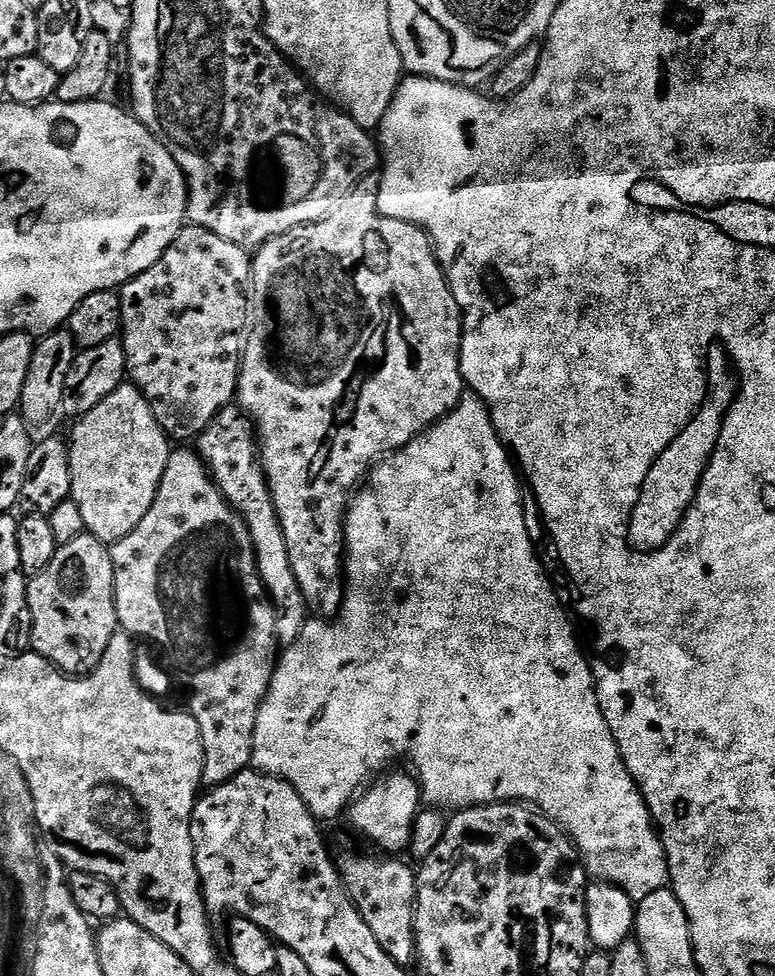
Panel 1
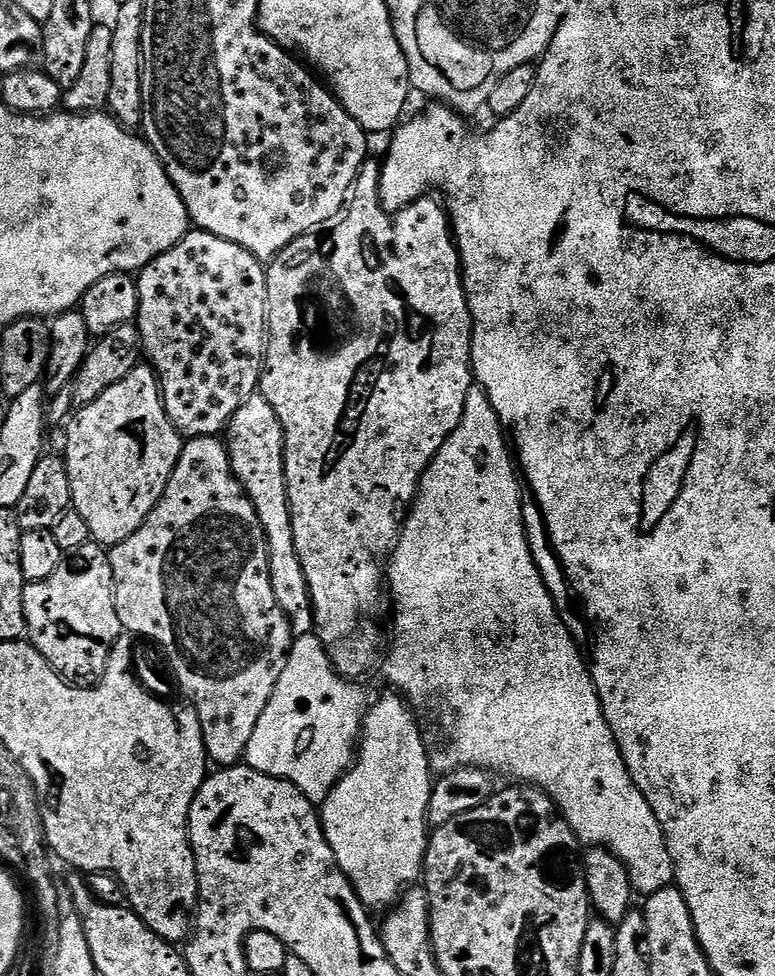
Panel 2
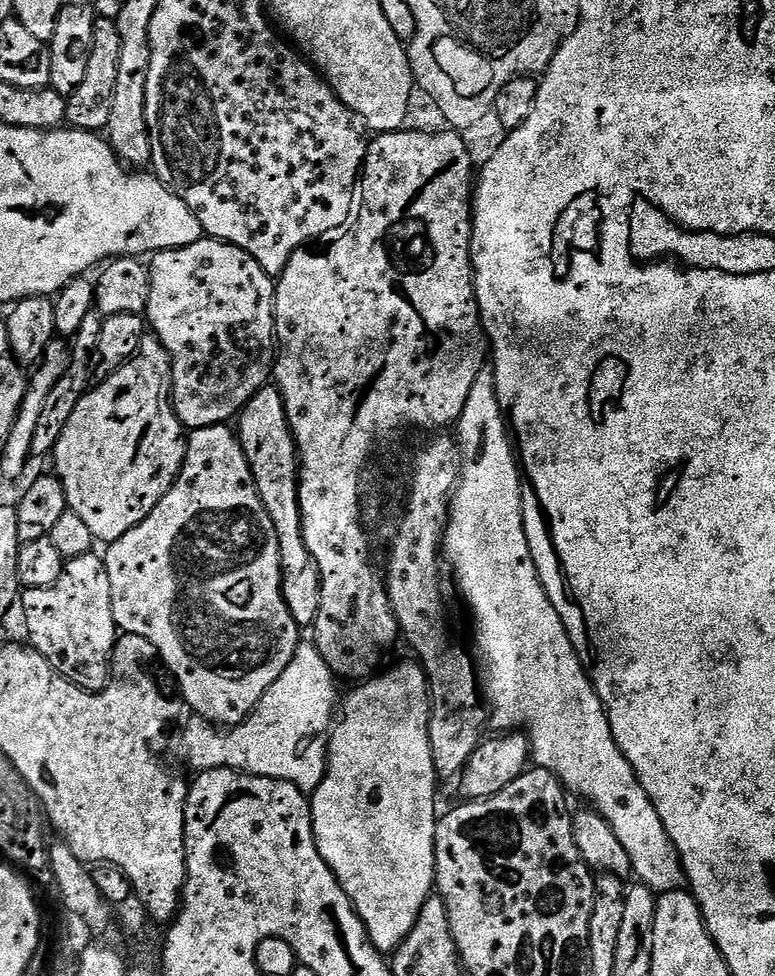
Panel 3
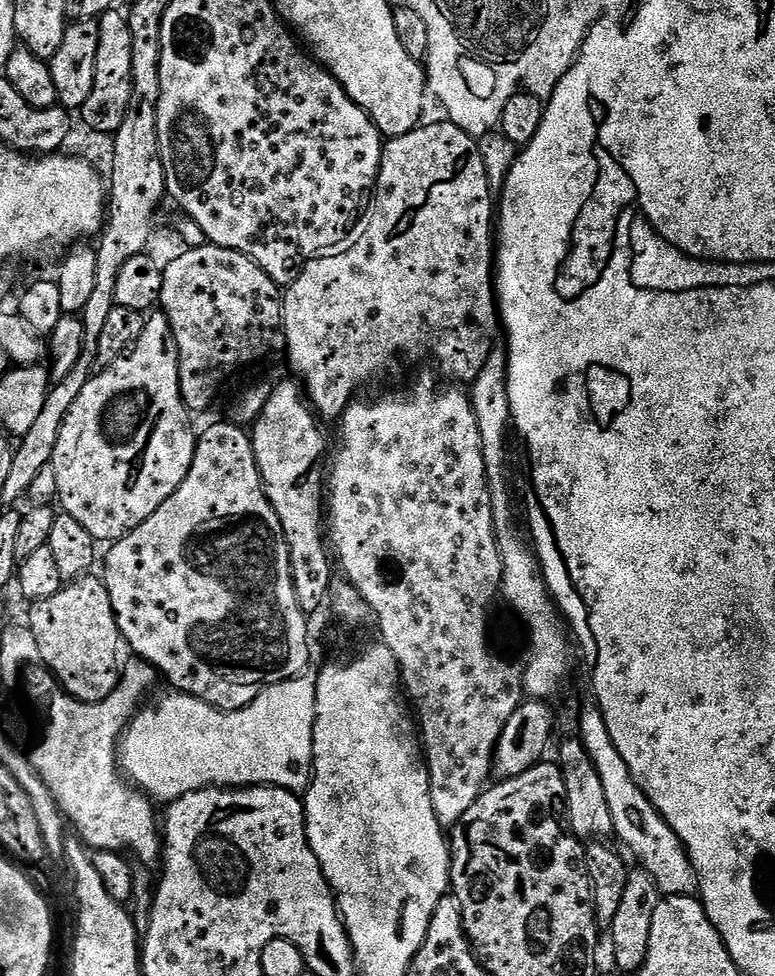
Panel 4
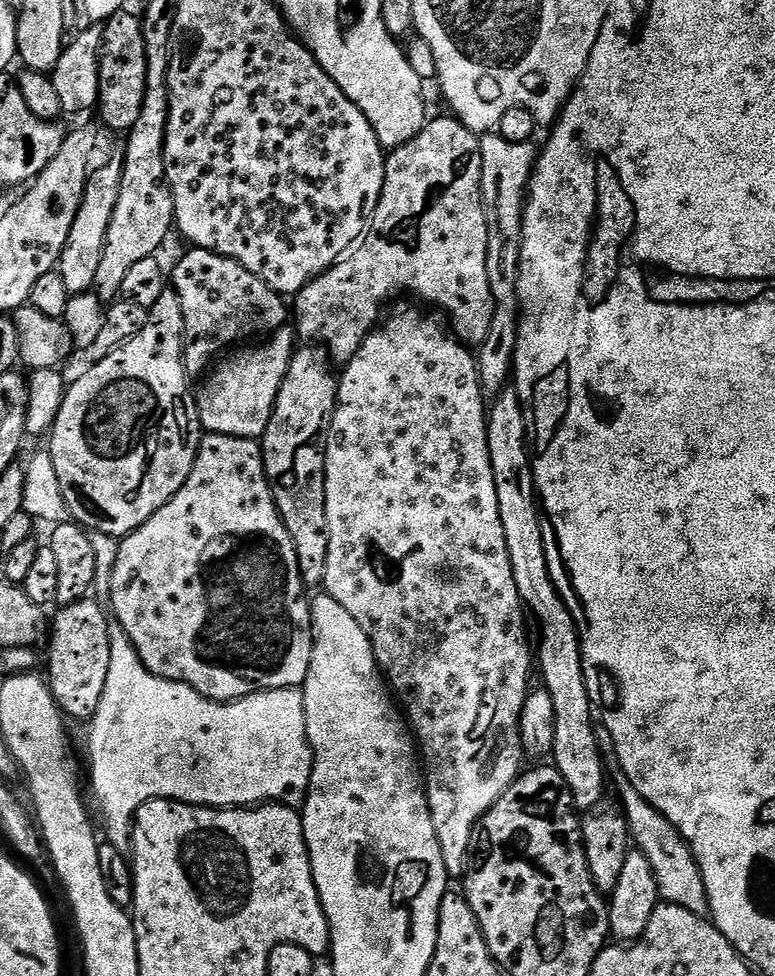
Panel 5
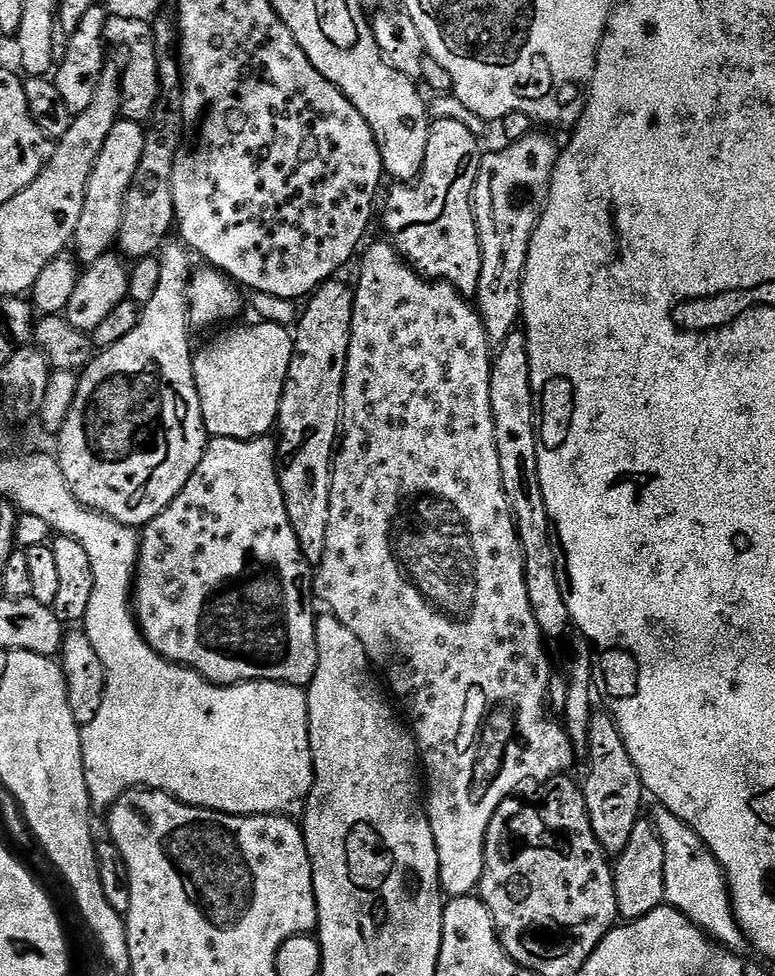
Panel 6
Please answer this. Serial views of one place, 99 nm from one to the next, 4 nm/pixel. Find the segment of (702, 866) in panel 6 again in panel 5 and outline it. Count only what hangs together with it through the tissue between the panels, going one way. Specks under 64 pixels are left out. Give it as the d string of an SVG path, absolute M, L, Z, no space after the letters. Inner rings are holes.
M625 787L622 799L624 815L628 818L628 828L632 832L635 847L650 858L656 871L656 881L660 887L661 901L677 904L691 912L703 913L708 907L708 895L704 892L704 879L692 848L682 838L682 834L655 808L638 790Z

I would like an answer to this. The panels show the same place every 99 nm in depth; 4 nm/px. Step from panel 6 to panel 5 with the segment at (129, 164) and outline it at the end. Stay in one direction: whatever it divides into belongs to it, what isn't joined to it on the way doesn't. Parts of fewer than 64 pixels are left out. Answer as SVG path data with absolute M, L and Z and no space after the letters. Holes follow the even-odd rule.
M114 154L107 166L89 174L84 197L78 206L78 214L74 218L74 226L70 226L70 238L66 238L66 246L62 246L58 270L62 274L62 282L66 282L69 296L81 296L96 287L98 278L98 261L102 258L103 246L106 244L106 232L118 203L121 184L123 157Z

